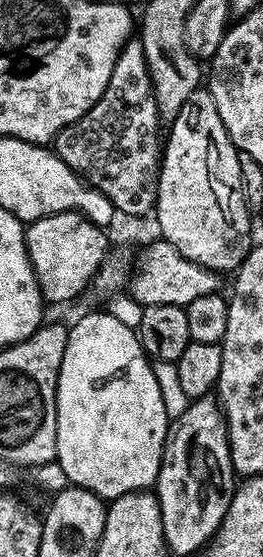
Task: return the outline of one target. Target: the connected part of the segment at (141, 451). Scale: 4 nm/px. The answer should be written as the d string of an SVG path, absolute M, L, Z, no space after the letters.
M93 311L90 315L83 316L77 324L72 324L69 327L67 349L63 349L63 361L57 378L57 457L55 462L61 466L63 473L67 473L69 483L72 486L87 489L106 501L118 499L132 491L150 490L157 482L157 474L159 473L170 422L171 420L167 417L163 407L163 396L155 379L153 363L144 349L141 348L141 343L137 339L137 332L130 324L128 327L117 315L108 315L105 311Z

